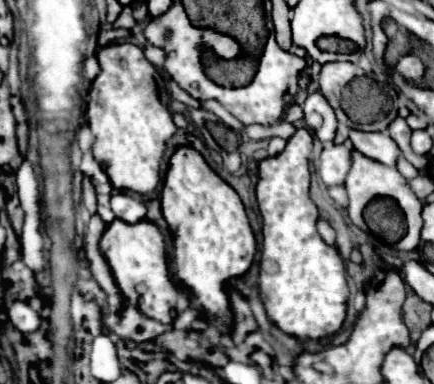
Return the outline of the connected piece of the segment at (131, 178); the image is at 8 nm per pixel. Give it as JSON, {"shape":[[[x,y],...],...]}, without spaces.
{"shape":[[[111,44],[97,52],[101,72],[93,82],[87,102],[89,128],[95,136],[93,156],[119,190],[149,194],[161,182],[160,167],[165,142],[175,134],[167,108],[167,90],[157,68],[135,44]]]}

